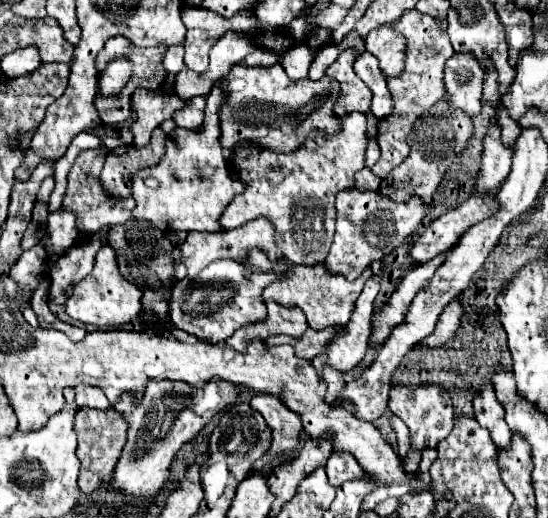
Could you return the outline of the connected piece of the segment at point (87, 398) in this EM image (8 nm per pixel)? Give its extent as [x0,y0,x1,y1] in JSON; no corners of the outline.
[74,384,110,410]

